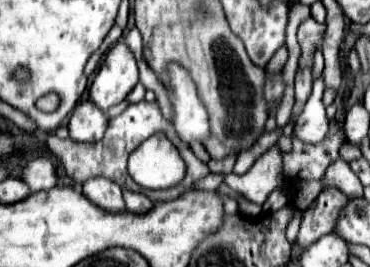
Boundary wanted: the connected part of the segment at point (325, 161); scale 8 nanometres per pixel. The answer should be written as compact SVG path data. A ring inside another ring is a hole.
M337 132L319 144L303 144L299 140L293 140L293 150L289 154L283 154L285 176L299 176L303 180L323 178L327 166L339 158L339 148L343 142L343 132Z

